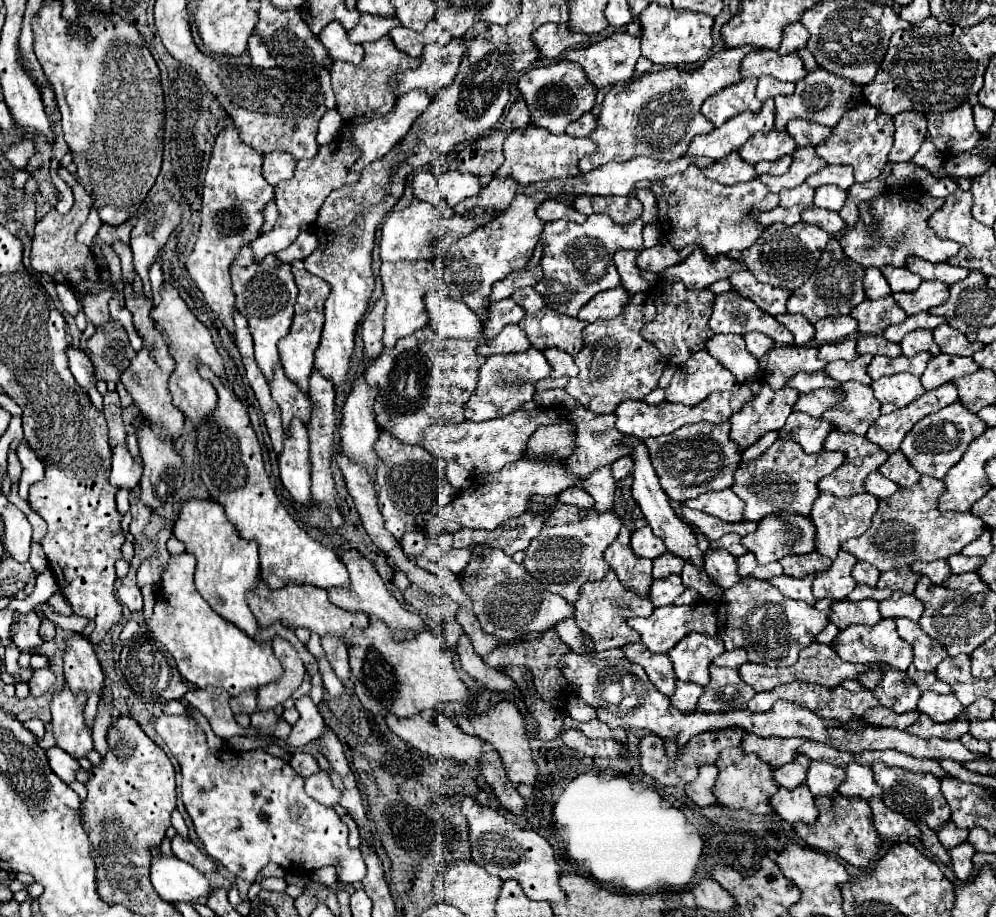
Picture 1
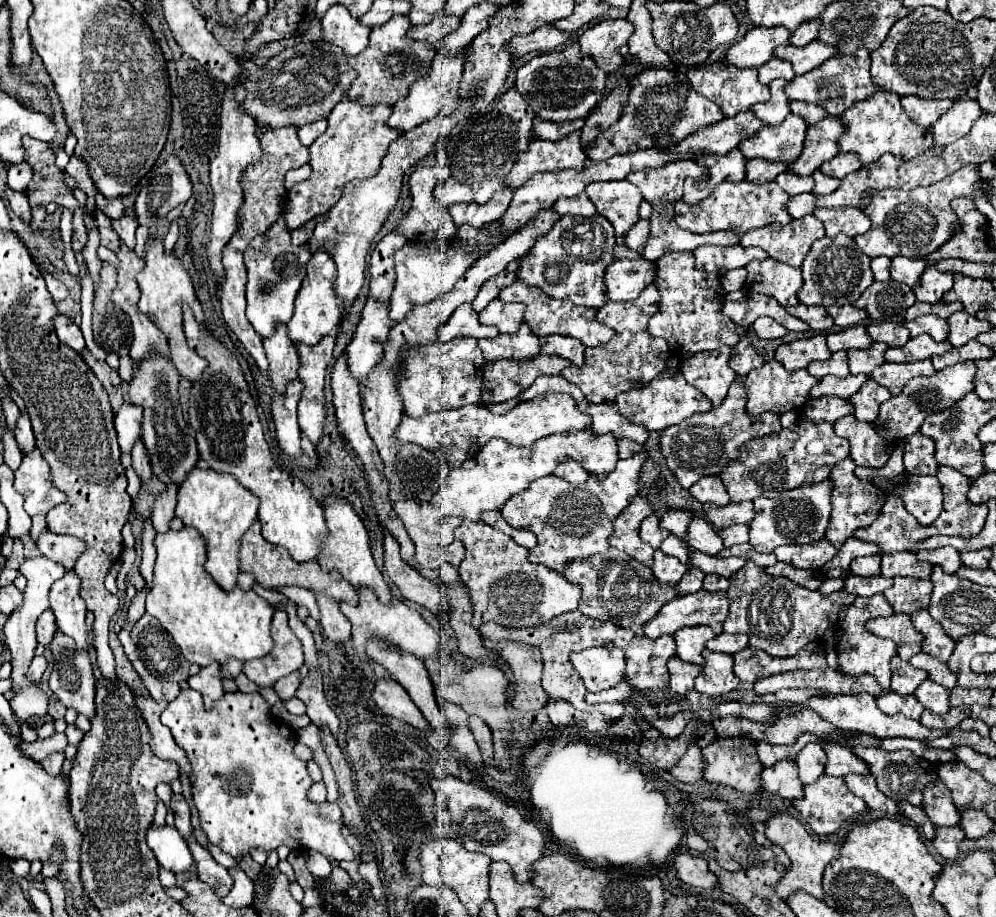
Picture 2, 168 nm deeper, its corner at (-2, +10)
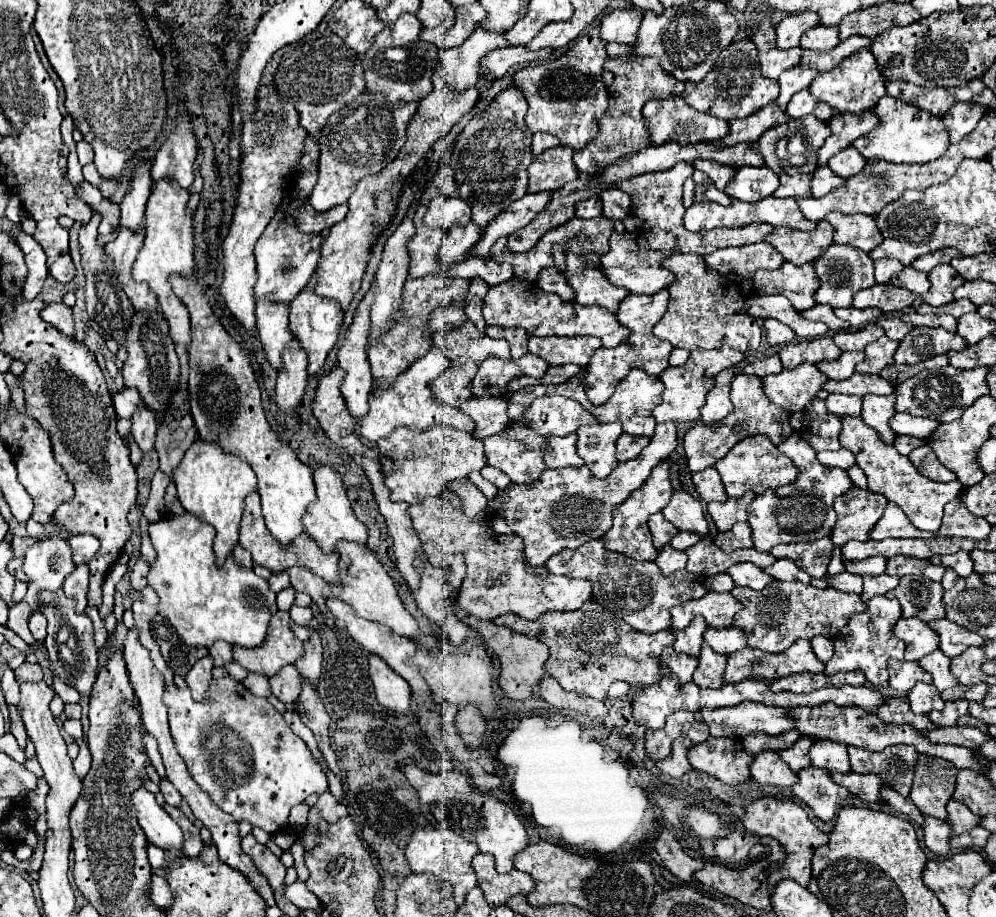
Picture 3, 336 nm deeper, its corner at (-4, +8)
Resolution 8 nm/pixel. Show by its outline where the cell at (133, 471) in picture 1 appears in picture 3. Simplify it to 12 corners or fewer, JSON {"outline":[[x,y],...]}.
{"outline":[[124,389],[112,395],[116,415],[132,419],[138,411],[138,391]]}

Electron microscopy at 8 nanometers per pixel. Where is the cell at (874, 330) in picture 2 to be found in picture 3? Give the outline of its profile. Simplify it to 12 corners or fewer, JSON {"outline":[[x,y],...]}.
{"outline":[[882,317],[876,325],[890,339],[902,341],[912,329],[898,317]]}

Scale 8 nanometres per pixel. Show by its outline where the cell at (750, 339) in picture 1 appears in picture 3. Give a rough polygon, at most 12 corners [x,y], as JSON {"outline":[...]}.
{"outline":[[766,319],[770,345],[786,345],[796,337],[788,325]]}

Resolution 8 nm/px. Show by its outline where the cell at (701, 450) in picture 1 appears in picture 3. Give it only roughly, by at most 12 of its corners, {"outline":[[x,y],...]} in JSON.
{"outline":[[736,373],[730,415],[696,421],[684,435],[692,473],[714,467],[760,433],[780,445],[790,413],[772,407],[760,377]]}

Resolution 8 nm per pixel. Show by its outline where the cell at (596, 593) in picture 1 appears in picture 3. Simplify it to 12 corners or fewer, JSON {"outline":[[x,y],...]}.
{"outline":[[592,541],[548,571],[592,581],[592,601],[640,633],[708,593],[684,569],[662,575]]}

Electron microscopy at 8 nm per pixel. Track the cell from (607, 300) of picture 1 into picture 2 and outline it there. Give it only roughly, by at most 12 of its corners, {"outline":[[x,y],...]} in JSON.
{"outline":[[614,245],[604,283],[610,301],[634,301],[656,265]]}

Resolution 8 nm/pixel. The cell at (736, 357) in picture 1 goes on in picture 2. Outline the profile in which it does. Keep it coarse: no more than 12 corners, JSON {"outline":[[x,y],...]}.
{"outline":[[744,335],[734,349],[730,367],[738,375],[764,365]]}

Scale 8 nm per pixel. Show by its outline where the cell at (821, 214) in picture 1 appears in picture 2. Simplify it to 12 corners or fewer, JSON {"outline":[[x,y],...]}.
{"outline":[[816,209],[826,235],[856,237],[870,229],[860,209]]}

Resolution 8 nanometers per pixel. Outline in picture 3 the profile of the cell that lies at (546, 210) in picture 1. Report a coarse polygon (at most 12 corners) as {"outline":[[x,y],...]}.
{"outline":[[600,197],[576,203],[576,217],[594,219],[600,213]]}

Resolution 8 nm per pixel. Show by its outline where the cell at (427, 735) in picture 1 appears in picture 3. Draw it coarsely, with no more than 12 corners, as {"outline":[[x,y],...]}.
{"outline":[[376,655],[370,679],[382,707],[410,713],[410,685]]}

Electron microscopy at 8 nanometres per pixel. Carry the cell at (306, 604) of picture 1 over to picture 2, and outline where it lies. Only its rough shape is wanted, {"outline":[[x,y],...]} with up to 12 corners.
{"outline":[[260,521],[242,535],[240,571],[262,587],[298,585],[358,603],[338,573],[316,561],[298,563],[260,533]]}

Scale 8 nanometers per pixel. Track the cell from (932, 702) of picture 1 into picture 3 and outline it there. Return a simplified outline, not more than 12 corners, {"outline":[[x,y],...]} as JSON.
{"outline":[[930,683],[908,693],[914,713],[942,711],[944,699]]}

